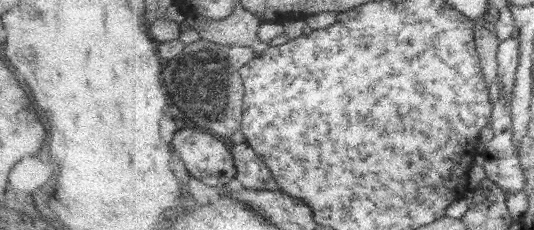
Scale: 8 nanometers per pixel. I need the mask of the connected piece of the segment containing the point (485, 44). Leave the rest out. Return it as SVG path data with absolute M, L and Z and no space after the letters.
M475 25L475 42L482 58L483 73L488 86L497 83L499 80L498 50L501 40L495 32Z

